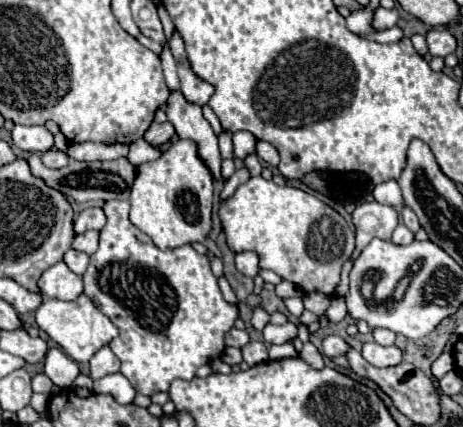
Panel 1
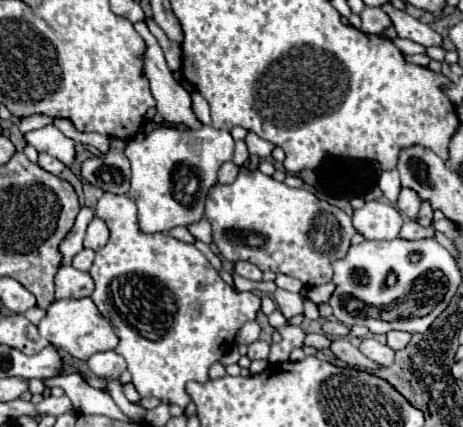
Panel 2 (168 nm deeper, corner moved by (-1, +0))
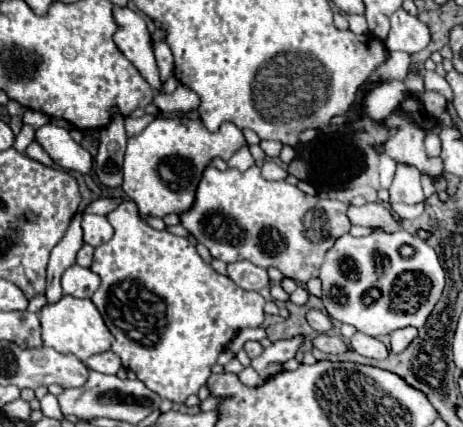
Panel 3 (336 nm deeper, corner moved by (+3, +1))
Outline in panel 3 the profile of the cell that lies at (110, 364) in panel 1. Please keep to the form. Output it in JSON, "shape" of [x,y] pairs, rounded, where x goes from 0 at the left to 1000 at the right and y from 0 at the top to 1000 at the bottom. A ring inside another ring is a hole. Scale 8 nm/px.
{"shape":[[[225,822],[225,827],[199,831],[199,836],[186,845],[186,855],[190,855],[194,864],[203,864],[203,869],[238,874],[238,878],[246,878],[246,874],[263,859],[259,836],[255,836],[251,827],[242,827],[242,822]]]}

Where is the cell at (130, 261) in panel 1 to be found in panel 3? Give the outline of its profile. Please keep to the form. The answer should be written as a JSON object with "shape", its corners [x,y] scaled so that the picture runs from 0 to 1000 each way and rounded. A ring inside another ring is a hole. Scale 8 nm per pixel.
{"shape":[[[268,471],[229,508],[246,532],[246,555],[207,578],[194,630],[220,653],[220,667],[199,691],[199,705],[246,785],[242,822],[263,841],[272,864],[289,869],[298,888],[315,897],[320,911],[337,916],[350,934],[397,944],[402,930],[428,920],[428,911],[445,902],[449,883],[458,878],[454,859],[467,850],[471,831],[484,822],[505,780],[527,766],[566,761],[575,705],[562,686],[527,681],[488,644],[467,639],[423,593],[419,574],[402,555],[328,536],[302,513],[289,471]]]}

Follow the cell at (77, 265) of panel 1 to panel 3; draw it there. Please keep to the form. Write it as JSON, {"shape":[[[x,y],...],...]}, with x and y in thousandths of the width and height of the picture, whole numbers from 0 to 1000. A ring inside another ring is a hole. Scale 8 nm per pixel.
{"shape":[[[181,569],[181,574],[177,574],[177,583],[168,588],[164,616],[168,616],[168,621],[177,621],[177,625],[194,625],[194,616],[199,616],[199,593],[203,593],[203,578],[199,578],[199,574],[190,574],[190,569]]]}

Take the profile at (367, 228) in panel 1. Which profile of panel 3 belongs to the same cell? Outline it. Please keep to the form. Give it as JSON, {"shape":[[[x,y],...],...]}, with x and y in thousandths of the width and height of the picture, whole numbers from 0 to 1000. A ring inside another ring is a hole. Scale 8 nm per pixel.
{"shape":[[[790,475],[782,485],[752,485],[752,513],[760,518],[760,527],[812,532],[838,546],[864,536],[864,518],[825,475]]]}

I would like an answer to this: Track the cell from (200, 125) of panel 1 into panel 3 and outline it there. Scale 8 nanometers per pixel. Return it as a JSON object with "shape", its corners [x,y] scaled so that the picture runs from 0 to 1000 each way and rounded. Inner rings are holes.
{"shape":[[[246,16],[242,40],[255,59],[246,77],[246,101],[289,148],[289,157],[324,194],[324,204],[341,213],[350,204],[350,190],[311,44],[276,16]]]}

